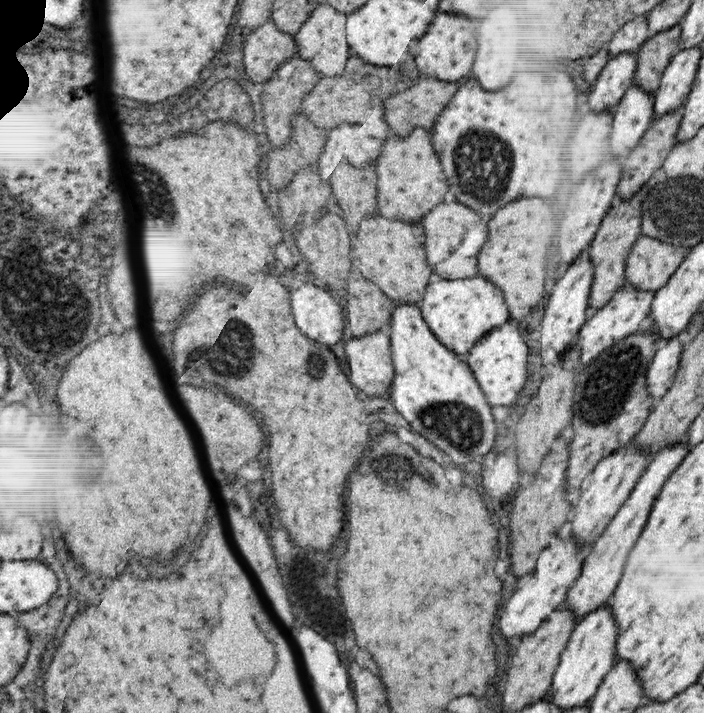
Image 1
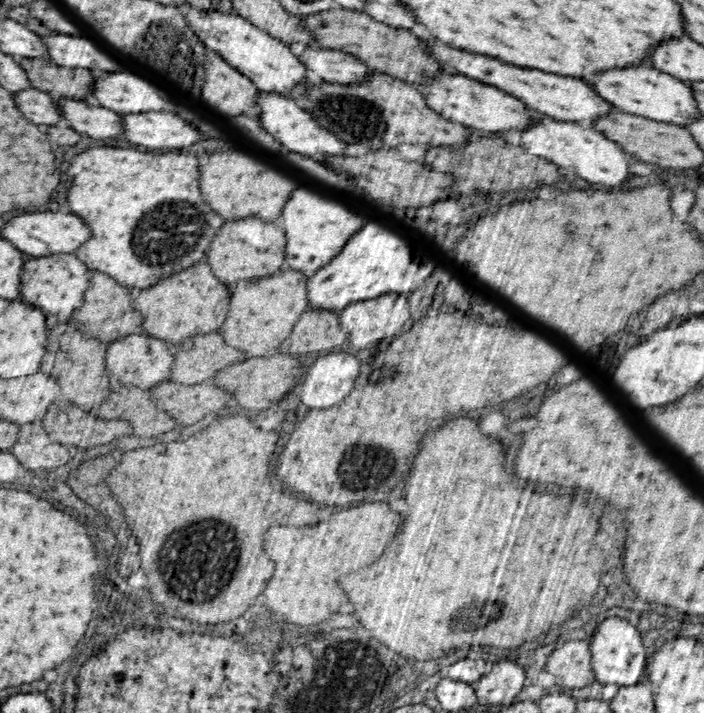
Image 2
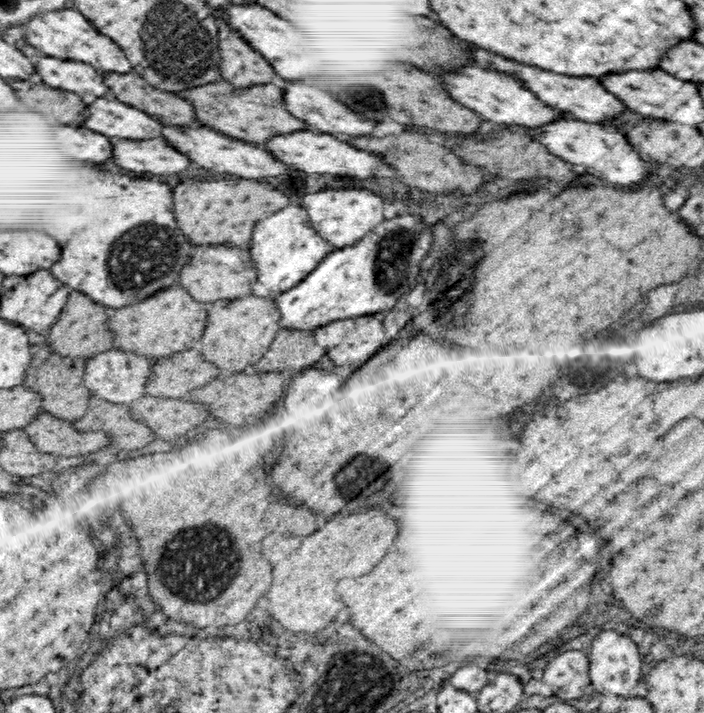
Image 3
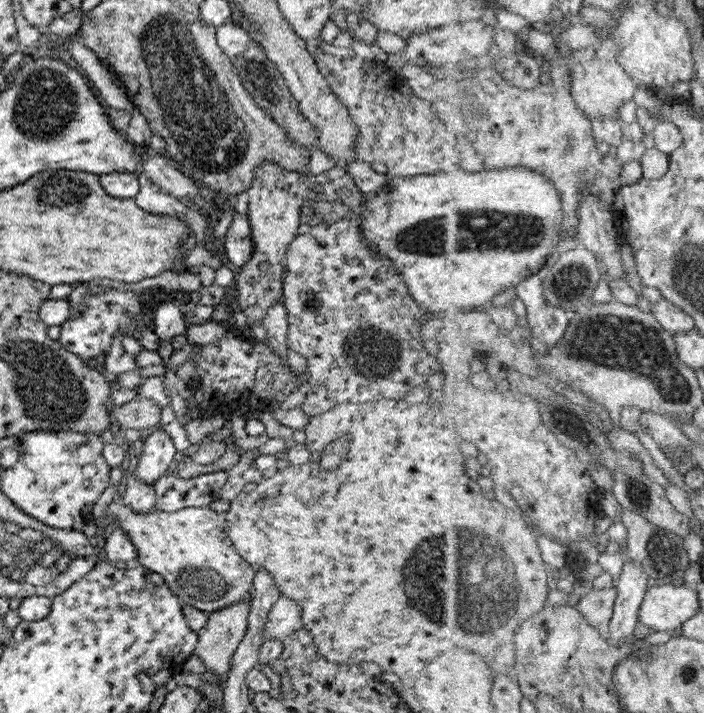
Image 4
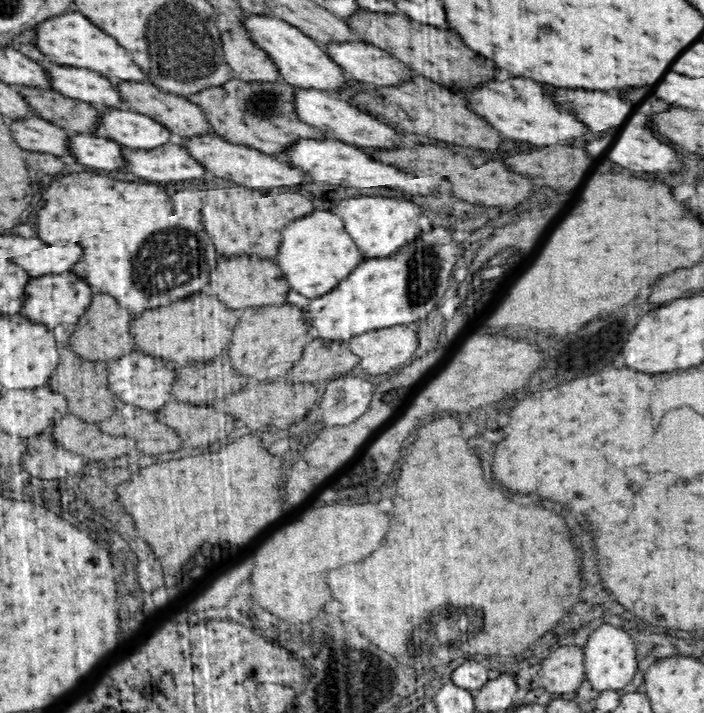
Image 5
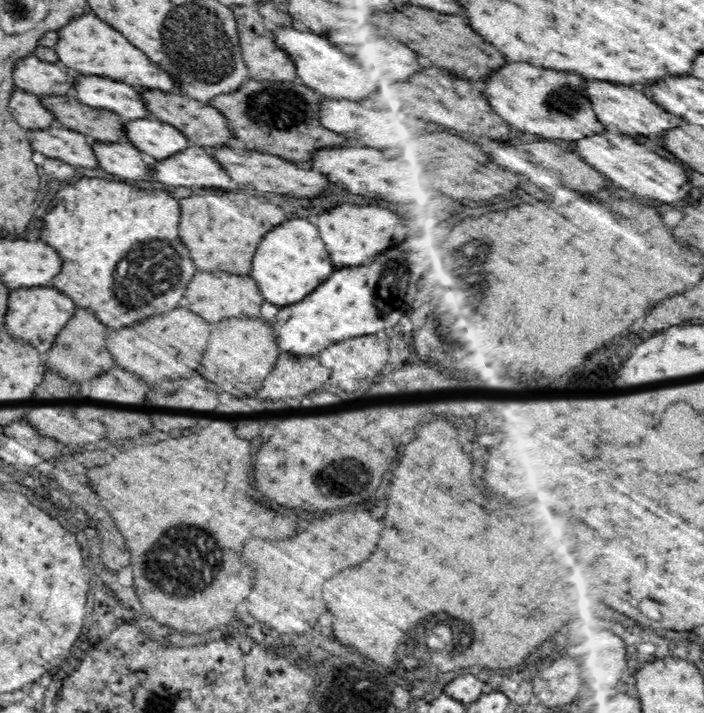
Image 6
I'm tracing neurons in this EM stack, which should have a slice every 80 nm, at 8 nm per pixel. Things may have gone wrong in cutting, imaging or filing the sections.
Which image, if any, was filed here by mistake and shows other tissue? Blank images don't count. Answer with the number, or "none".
4

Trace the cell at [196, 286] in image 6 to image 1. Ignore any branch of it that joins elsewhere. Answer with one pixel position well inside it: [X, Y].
[454, 234]

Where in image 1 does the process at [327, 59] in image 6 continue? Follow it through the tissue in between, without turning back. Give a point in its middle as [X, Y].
[691, 289]

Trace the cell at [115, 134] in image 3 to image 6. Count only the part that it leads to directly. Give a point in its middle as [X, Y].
[160, 141]

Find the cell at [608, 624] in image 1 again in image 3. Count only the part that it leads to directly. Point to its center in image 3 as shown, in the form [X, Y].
[656, 95]

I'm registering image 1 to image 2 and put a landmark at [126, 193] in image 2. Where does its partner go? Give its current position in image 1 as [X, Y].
[526, 123]

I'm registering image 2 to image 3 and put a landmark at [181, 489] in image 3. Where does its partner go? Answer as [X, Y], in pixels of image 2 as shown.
[178, 487]

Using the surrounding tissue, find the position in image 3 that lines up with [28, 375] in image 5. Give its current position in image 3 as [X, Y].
[0, 376]

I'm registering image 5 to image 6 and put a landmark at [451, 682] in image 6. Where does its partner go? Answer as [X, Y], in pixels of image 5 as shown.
[457, 673]

